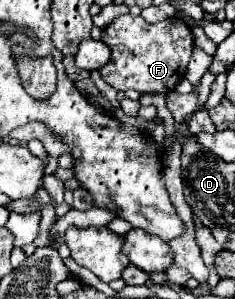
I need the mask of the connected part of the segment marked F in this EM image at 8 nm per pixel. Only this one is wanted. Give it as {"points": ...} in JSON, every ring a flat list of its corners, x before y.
{"points":[[116,16,106,28,102,28,102,42,110,48,112,56,110,62,98,72,104,82,122,92,128,88,134,88,142,94,172,92,186,74,186,66,192,56,190,26,176,16,158,24,148,24,142,16]]}

